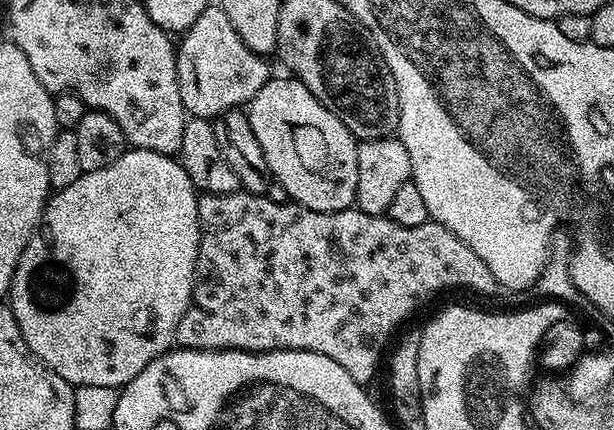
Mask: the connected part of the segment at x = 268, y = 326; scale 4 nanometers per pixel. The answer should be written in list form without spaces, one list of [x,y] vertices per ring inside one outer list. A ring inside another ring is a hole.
[[[243,190],[230,194],[203,193],[198,199],[198,218],[200,253],[196,259],[196,285],[192,287],[192,305],[188,307],[186,314],[182,314],[182,322],[178,322],[175,343],[180,348],[198,348],[201,352],[215,352],[218,348],[239,348],[242,352],[272,352],[275,348],[289,348],[326,354],[326,358],[334,358],[334,362],[338,362],[338,366],[342,366],[342,370],[346,370],[346,374],[350,374],[354,382],[368,386],[376,376],[376,367],[379,364],[381,367],[382,357],[389,347],[388,335],[427,296],[432,296],[443,288],[469,288],[472,292],[492,292],[498,288],[494,274],[490,274],[490,266],[486,266],[486,262],[482,262],[482,258],[478,258],[478,254],[474,254],[474,250],[470,250],[470,246],[466,246],[462,238],[458,238],[446,226],[435,222],[422,226],[398,226],[398,222],[389,220],[387,215],[371,216],[355,206],[337,212],[319,212],[295,202],[270,202],[267,194],[256,196]]]

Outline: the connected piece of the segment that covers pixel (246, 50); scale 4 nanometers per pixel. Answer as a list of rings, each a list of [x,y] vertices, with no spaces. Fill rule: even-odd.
[[[219,6],[202,10],[194,26],[179,37],[176,48],[176,77],[185,113],[189,117],[212,120],[231,108],[247,105],[270,78],[268,63],[265,57],[256,56],[250,46],[238,38],[238,30],[230,26],[230,18],[226,18]]]

